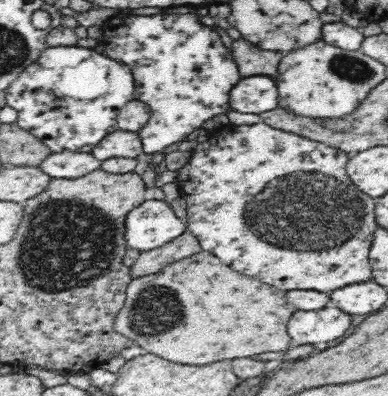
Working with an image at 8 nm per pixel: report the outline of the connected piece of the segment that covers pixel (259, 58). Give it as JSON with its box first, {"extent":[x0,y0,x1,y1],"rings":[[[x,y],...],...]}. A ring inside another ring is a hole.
{"extent":[231,38,284,79],"rings":[[[241,38],[234,40],[231,52],[241,79],[254,75],[275,77],[279,63],[284,57],[280,51],[264,51]]]}

